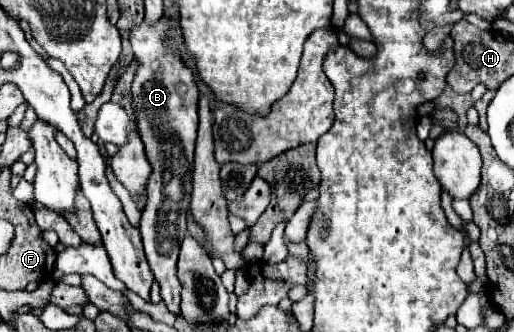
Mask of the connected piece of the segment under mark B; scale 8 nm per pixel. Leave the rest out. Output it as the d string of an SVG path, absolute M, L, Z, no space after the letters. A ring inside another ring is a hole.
M161 18L155 26L141 24L131 34L131 46L135 60L139 62L135 80L131 84L133 106L137 114L137 128L143 138L147 158L153 166L153 174L147 184L147 206L141 216L141 236L149 266L155 280L161 286L161 296L167 308L181 316L181 284L177 278L177 256L181 238L187 232L187 210L191 202L191 172L193 150L197 140L197 102L199 92L191 68L187 68L179 56L165 60L163 38L167 32L167 20Z

